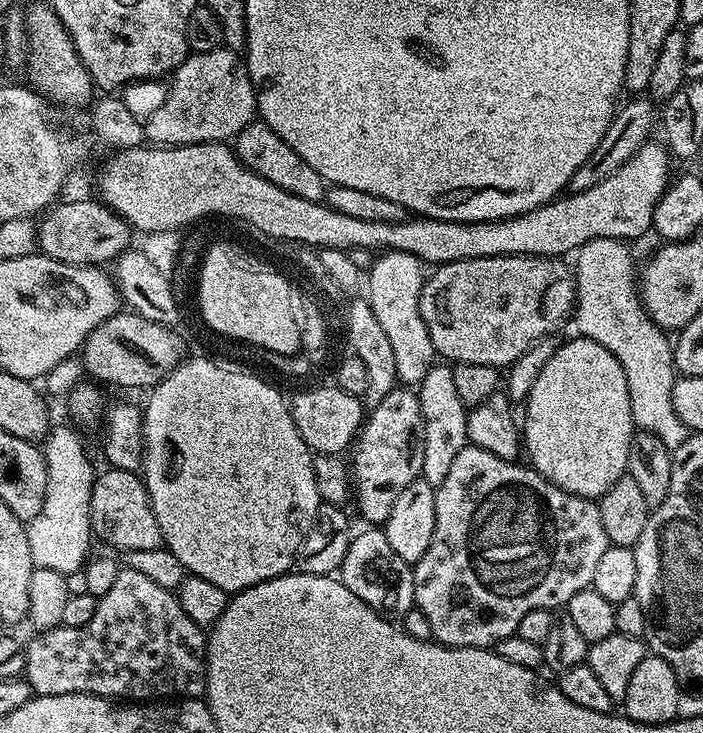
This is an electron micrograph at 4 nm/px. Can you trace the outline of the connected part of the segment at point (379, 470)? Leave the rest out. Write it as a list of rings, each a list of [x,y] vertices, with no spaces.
[[[397,386],[390,390],[367,413],[366,419],[354,441],[356,461],[350,464],[350,471],[354,481],[354,504],[360,507],[362,515],[372,526],[383,526],[390,518],[390,510],[394,510],[394,502],[398,502],[398,494],[410,486],[410,482],[421,479],[422,458],[424,457],[424,419],[420,397],[411,387]]]

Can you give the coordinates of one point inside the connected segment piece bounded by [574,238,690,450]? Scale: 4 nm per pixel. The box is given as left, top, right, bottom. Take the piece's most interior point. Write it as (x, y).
(607, 310)

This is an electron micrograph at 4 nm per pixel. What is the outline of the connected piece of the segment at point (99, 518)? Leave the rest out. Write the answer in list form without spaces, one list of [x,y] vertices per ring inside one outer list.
[[[108,468],[95,477],[90,494],[91,535],[105,540],[117,553],[134,550],[154,550],[164,543],[158,518],[154,518],[152,503],[143,479],[137,473]]]

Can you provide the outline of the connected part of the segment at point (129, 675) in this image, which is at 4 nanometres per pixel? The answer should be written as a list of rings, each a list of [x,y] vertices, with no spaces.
[[[124,568],[118,574],[114,586],[106,590],[106,594],[96,601],[94,618],[86,622],[86,626],[61,626],[49,628],[35,633],[32,641],[27,641],[24,649],[24,674],[23,679],[28,681],[36,696],[69,696],[82,694],[83,696],[103,696],[105,698],[119,698],[124,702],[160,702],[165,698],[200,698],[206,692],[206,636],[201,625],[196,624],[182,610],[179,595],[175,591],[158,586],[158,582],[150,582],[146,574],[138,574],[138,570]]]

